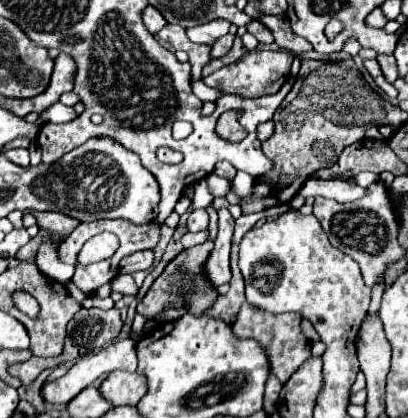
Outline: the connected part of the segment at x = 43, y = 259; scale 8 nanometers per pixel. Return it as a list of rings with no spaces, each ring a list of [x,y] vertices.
[[[42,241],[38,255],[36,255],[38,269],[48,275],[50,279],[60,283],[68,282],[75,272],[75,267],[64,265],[58,258],[58,249],[50,241]]]

